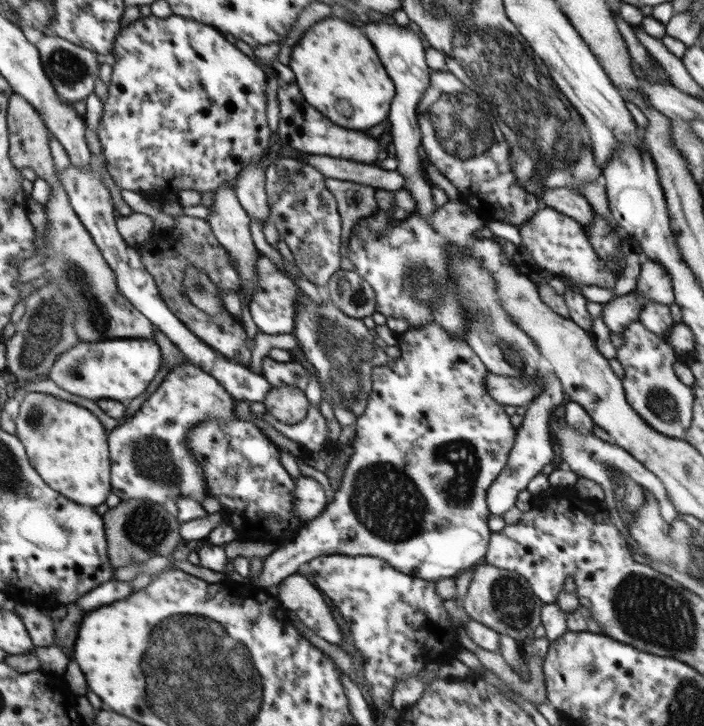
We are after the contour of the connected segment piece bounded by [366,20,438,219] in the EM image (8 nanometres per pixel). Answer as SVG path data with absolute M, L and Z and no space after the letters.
M376 22L366 25L366 36L372 40L386 72L390 74L392 82L396 84L396 98L392 100L390 106L390 126L392 126L392 136L394 136L394 146L397 152L398 172L405 180L405 190L407 190L417 202L417 208L413 214L429 219L438 208L432 201L432 186L427 180L424 168L424 161L418 155L418 148L421 144L421 132L417 121L417 104L420 102L424 91L431 85L430 75L432 70L426 62L425 49L422 39L414 34L411 29L403 28L396 23Z

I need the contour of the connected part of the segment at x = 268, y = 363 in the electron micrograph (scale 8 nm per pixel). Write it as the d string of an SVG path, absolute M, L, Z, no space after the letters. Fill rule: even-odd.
M266 355L262 359L261 373L272 387L290 385L304 391L309 383L308 371L294 360L277 362Z

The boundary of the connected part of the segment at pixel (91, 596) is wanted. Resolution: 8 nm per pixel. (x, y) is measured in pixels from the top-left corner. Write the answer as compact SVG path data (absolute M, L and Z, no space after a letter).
M112 579L75 600L75 604L77 604L78 608L88 613L90 610L94 610L94 606L102 606L102 604L110 604L111 602L125 599L132 593L133 589L130 581Z

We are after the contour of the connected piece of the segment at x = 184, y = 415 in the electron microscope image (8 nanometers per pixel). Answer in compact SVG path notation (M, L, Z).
M190 362L174 366L155 392L142 403L140 409L108 433L109 455L112 456L112 494L116 494L121 500L139 498L156 504L164 504L166 500L177 502L181 496L189 496L201 503L207 496L207 486L203 470L195 461L195 454L188 448L187 434L207 418L237 418L234 412L236 402L216 378L212 378L210 374L206 374Z

